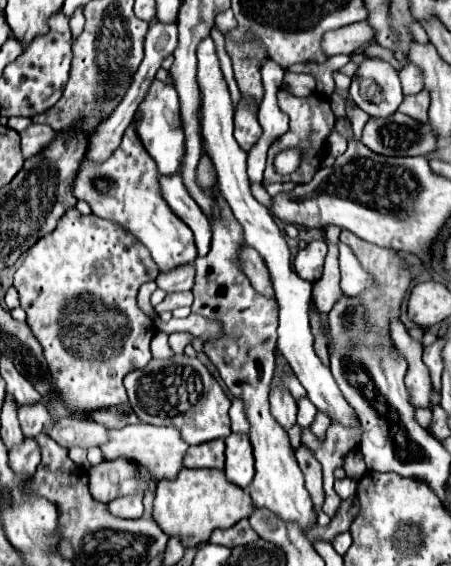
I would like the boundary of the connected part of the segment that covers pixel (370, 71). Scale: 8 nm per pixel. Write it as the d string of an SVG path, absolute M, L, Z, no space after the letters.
M365 58L353 76L349 94L369 116L391 116L403 102L399 72L381 58Z

